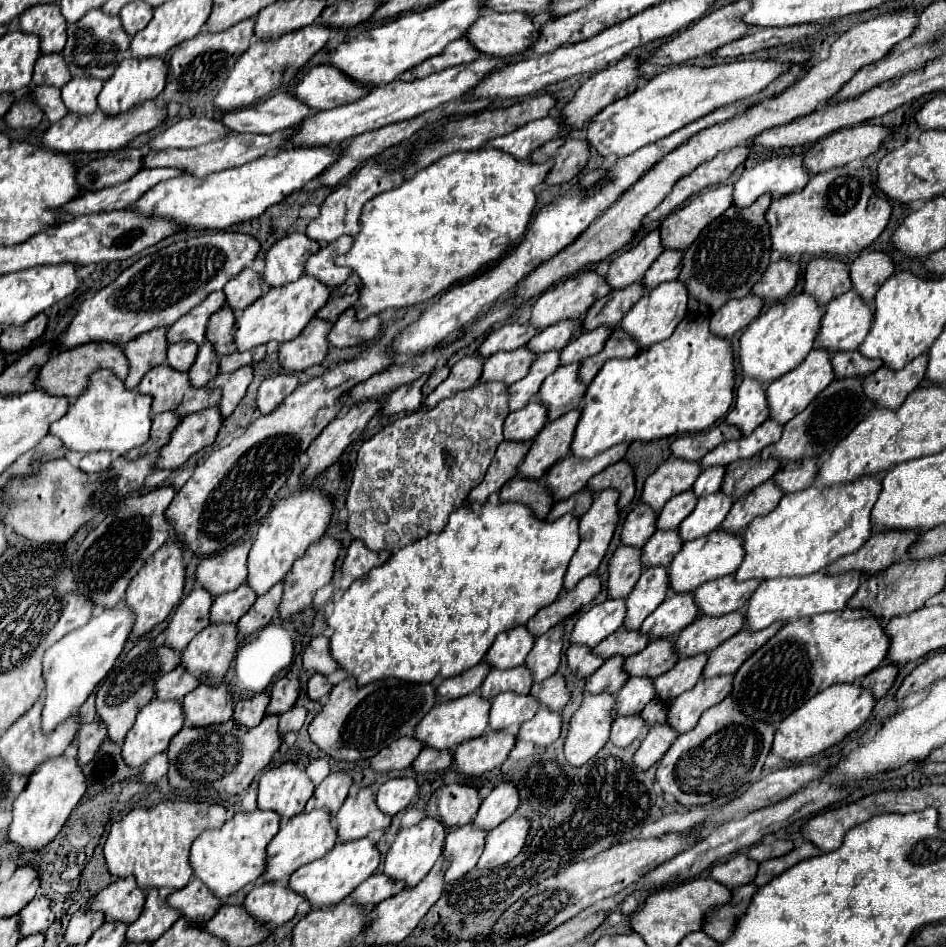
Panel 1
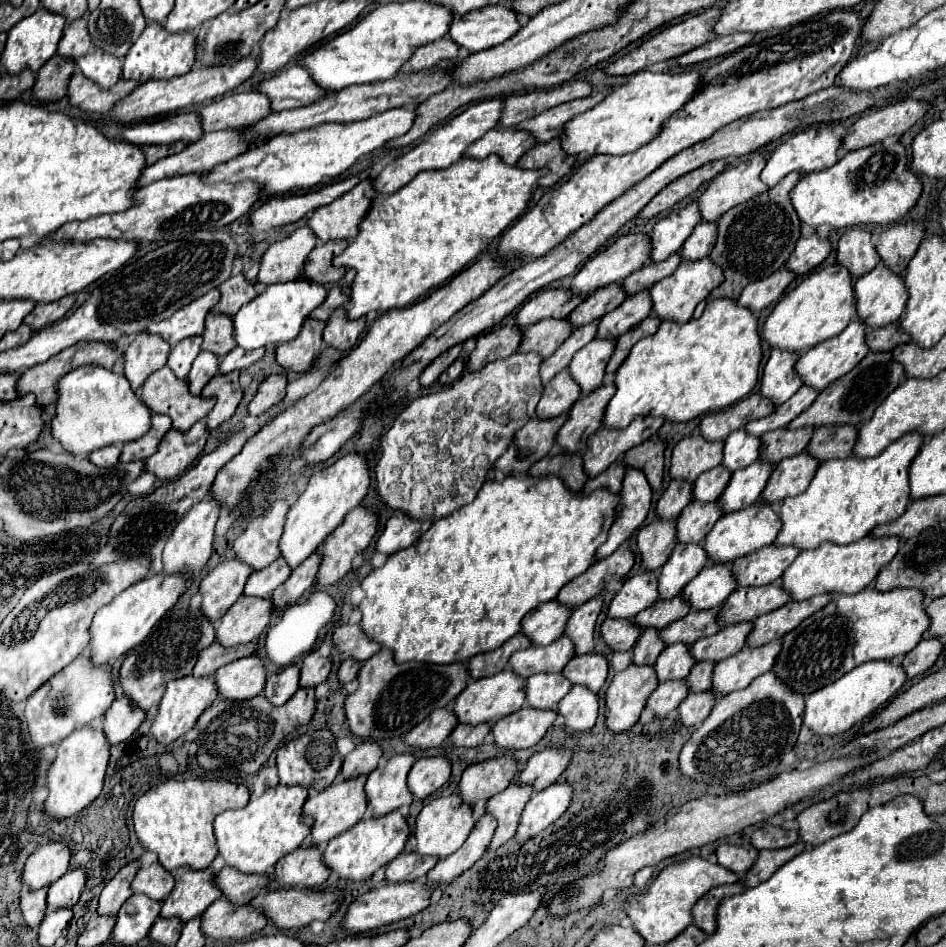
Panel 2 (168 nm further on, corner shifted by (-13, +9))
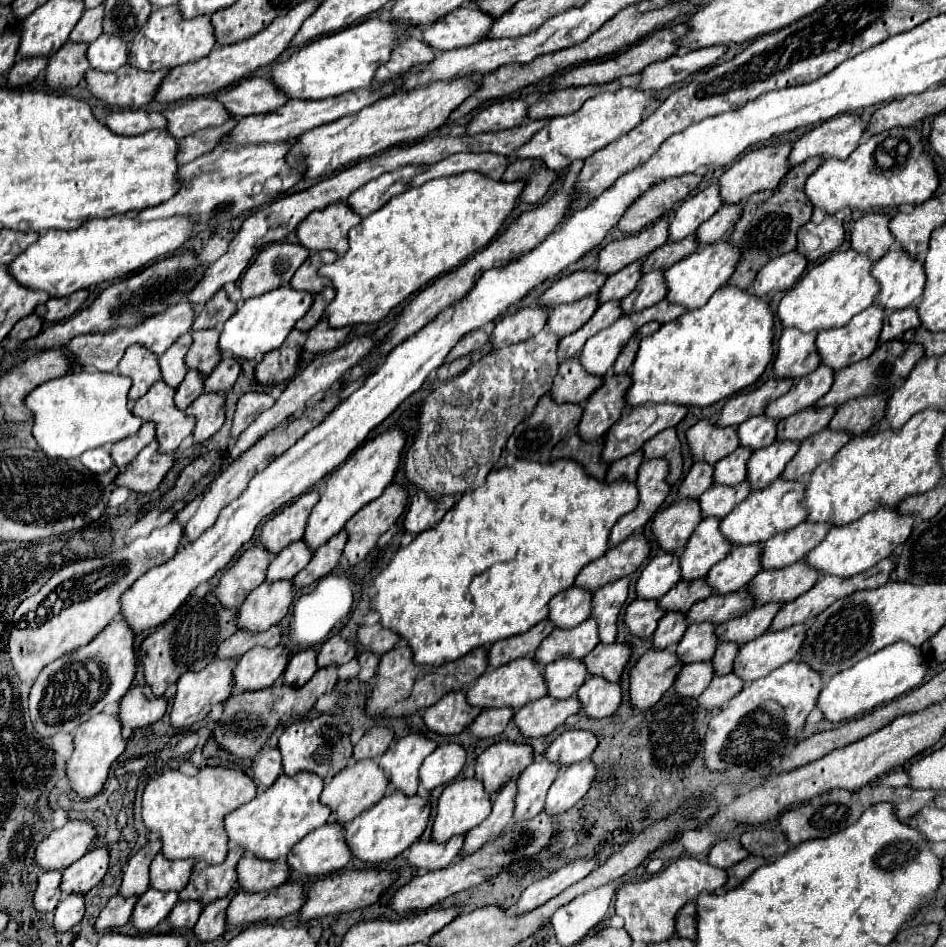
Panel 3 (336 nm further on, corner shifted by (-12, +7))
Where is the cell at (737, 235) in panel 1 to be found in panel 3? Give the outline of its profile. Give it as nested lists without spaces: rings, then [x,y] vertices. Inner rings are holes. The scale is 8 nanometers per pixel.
[[[807,159],[807,163],[801,163],[799,167],[793,167],[781,181],[781,185],[773,191],[761,191],[761,193],[755,193],[747,199],[745,203],[745,209],[743,209],[743,215],[741,219],[737,221],[729,241],[735,243],[743,257],[741,257],[741,263],[739,267],[735,269],[733,277],[729,279],[729,285],[735,285],[739,289],[747,289],[757,271],[769,261],[769,259],[775,259],[783,253],[789,253],[789,251],[795,251],[797,247],[797,231],[801,225],[805,225],[809,219],[811,219],[811,213],[813,213],[813,207],[811,207],[811,201],[807,199],[803,187],[805,187],[805,181],[811,173],[815,173],[819,167],[821,167],[823,159]]]

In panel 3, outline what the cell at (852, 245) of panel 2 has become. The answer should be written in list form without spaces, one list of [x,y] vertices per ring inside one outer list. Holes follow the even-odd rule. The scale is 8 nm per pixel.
[[[865,213],[851,229],[851,247],[873,261],[881,259],[895,243],[889,231],[889,219],[887,213]]]

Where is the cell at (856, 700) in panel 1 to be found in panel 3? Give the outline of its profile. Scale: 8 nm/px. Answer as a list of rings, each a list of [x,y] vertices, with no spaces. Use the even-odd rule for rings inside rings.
[[[891,643],[891,647],[883,647],[875,655],[861,659],[855,667],[841,671],[835,675],[819,695],[819,709],[825,713],[829,721],[843,721],[857,715],[865,715],[875,707],[893,701],[895,697],[919,687],[927,675],[929,659],[923,655],[923,649],[911,647],[909,643]]]

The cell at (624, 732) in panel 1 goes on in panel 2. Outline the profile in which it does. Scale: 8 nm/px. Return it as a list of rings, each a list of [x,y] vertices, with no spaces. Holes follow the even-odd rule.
[[[666,681],[648,697],[646,711],[652,711],[654,717],[666,717],[670,715],[688,695],[686,681]]]

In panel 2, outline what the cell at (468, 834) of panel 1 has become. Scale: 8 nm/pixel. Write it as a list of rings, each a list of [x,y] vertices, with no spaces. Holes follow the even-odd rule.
[[[510,785],[508,789],[504,789],[502,793],[494,795],[492,799],[486,801],[486,813],[496,817],[496,833],[488,845],[488,853],[496,851],[500,845],[504,845],[508,839],[512,839],[520,813],[526,805],[526,801],[530,799],[532,789],[522,787],[522,785]]]

